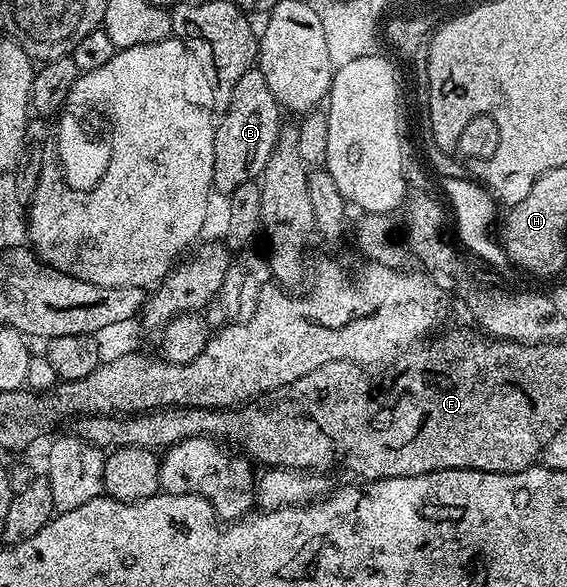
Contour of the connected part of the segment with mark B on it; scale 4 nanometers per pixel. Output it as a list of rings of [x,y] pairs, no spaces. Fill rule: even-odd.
[[[257,67],[250,69],[231,89],[228,90],[230,102],[226,105],[226,114],[219,116],[214,131],[214,189],[228,195],[240,187],[240,183],[261,178],[264,167],[272,155],[278,142],[278,130],[283,128],[283,114],[280,112],[278,100],[268,91],[268,83],[264,83],[264,75]]]

